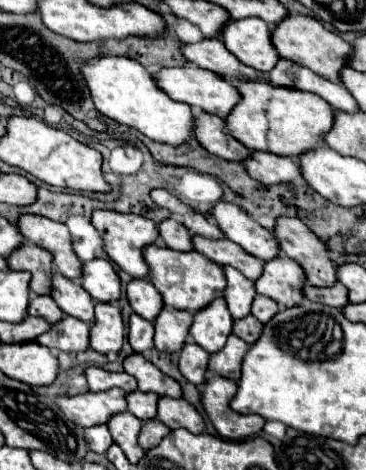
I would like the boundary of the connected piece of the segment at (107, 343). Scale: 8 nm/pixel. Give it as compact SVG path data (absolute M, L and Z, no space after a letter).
M112 302L96 304L96 322L90 326L90 346L100 352L120 352L124 344L124 322L120 308Z

